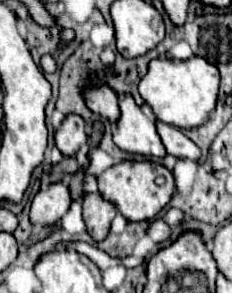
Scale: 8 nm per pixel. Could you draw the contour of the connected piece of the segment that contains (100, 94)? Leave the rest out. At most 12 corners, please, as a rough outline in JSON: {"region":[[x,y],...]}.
{"region":[[109,86],[85,92],[91,112],[119,120],[117,94]]}

